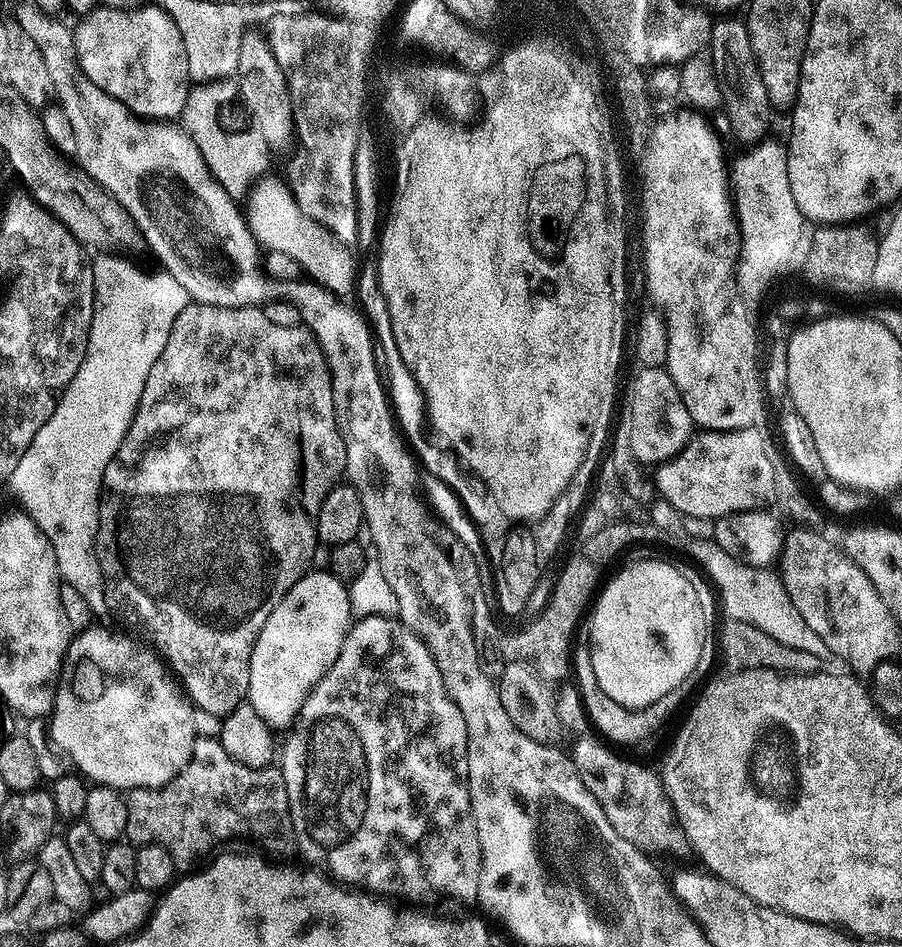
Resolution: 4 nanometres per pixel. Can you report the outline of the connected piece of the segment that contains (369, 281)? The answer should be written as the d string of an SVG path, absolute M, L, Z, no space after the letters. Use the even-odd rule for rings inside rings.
M375 267L368 268L359 273L355 295L360 296L359 307L366 317L371 331L374 333L375 343L378 345L379 355L382 357L382 372L386 377L386 388L390 393L390 407L394 413L394 419L402 433L403 439L410 445L411 451L418 457L419 463L429 472L436 473L440 479L453 485L455 483L455 466L438 462L439 445L429 439L429 429L426 427L426 405L424 395L417 390L416 380L412 371L406 366L402 354L398 354L398 342L394 338L394 326L390 318L388 303L384 292L380 288L378 272ZM425 424L425 428L424 428ZM420 455L420 456L419 456ZM424 464L425 465L424 465Z

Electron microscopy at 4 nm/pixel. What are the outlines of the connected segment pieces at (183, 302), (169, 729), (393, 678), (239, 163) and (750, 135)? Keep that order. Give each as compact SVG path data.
M97 255L91 261L92 294L94 299L92 301L92 325L88 328L88 340L84 356L72 380L65 384L63 392L59 393L56 409L52 411L50 418L42 426L42 430L38 430L38 434L34 434L34 442L30 442L26 454L22 454L22 458L18 462L18 466L14 470L10 481L10 489L12 488L13 494L20 499L21 506L19 507L40 527L42 534L50 542L52 553L56 559L56 571L59 579L67 587L78 590L78 594L82 594L82 598L87 602L93 613L96 614L105 611L104 579L100 573L98 558L96 557L96 531L98 530L98 518L100 517L100 498L104 487L104 471L108 463L114 458L114 454L118 450L118 446L122 442L130 422L134 418L136 407L142 398L142 386L146 386L146 374L150 374L150 366L154 366L154 362L158 362L158 354L162 354L162 350L166 346L166 338L170 338L170 330L174 326L178 314L182 314L182 310L186 310L186 306L190 302L190 297L186 294L186 290L182 290L180 283L174 282L174 278L169 272L163 270L143 272L138 265L131 264L128 260L131 259L117 258L115 255Z
M96 627L77 631L64 655L64 666L56 685L56 703L50 713L52 743L67 754L75 767L77 764L81 768L79 771L93 785L121 790L160 788L170 783L192 757L197 738L192 713L194 705L151 647L115 636L108 628Z
M366 616L357 619L348 629L338 658L332 663L330 670L326 670L324 677L313 686L288 734L284 744L282 740L278 767L286 782L296 847L299 855L304 855L309 860L309 865L325 864L329 868L327 871L331 879L349 889L363 890L380 898L409 900L412 903L409 905L412 906L428 906L424 904L431 900L440 900L443 896L449 896L452 900L475 901L480 873L480 843L468 789L466 718L462 718L462 710L458 710L458 706L450 698L430 650L406 625L391 616Z
M210 82L191 87L180 115L180 124L191 141L198 147L203 161L214 174L215 180L233 198L240 198L269 169L267 166L270 149L258 131L249 131L248 146L246 146L246 140L242 135L234 135L222 128L215 114L227 102L228 94L217 88L219 88L217 85Z
M720 18L713 23L710 41L710 53L719 73L720 89L724 93L722 108L724 112L728 111L728 124L737 142L748 144L744 146L756 146L767 137L764 135L772 124L774 109L754 58L754 46L750 46L747 23L743 19L728 19L732 18Z

